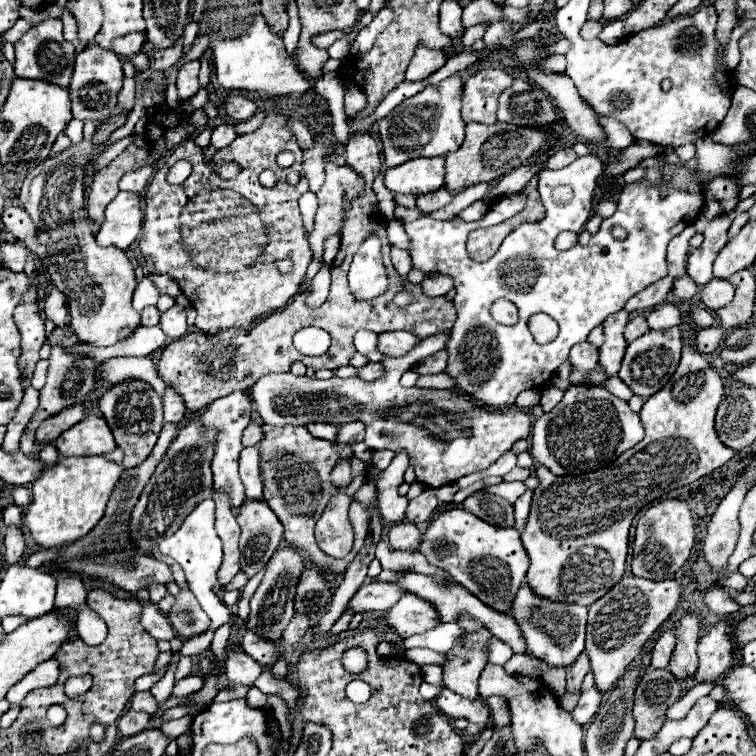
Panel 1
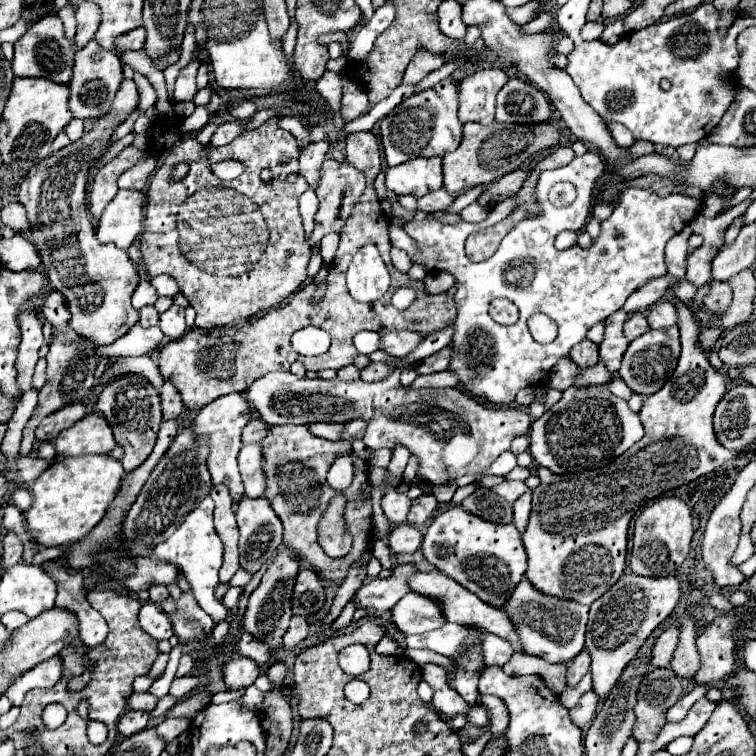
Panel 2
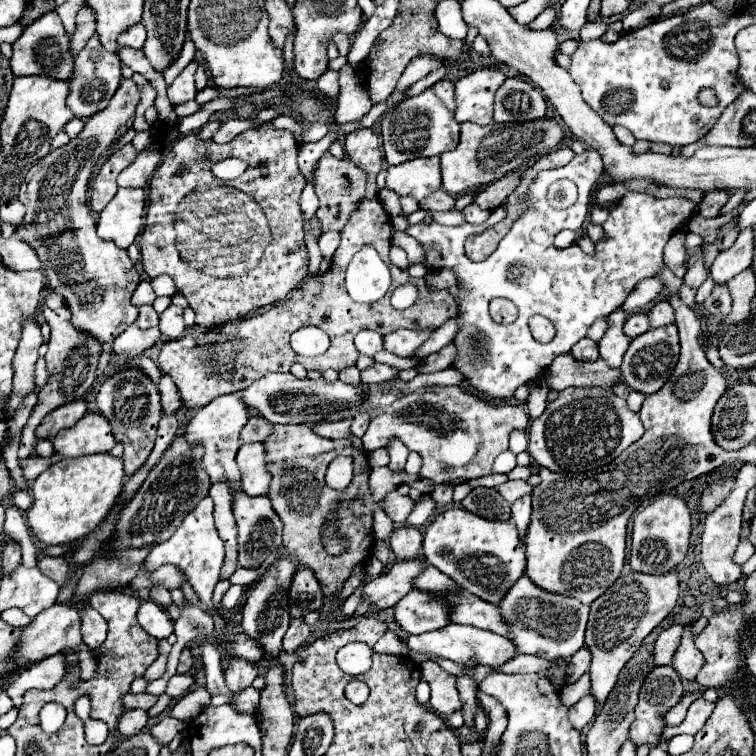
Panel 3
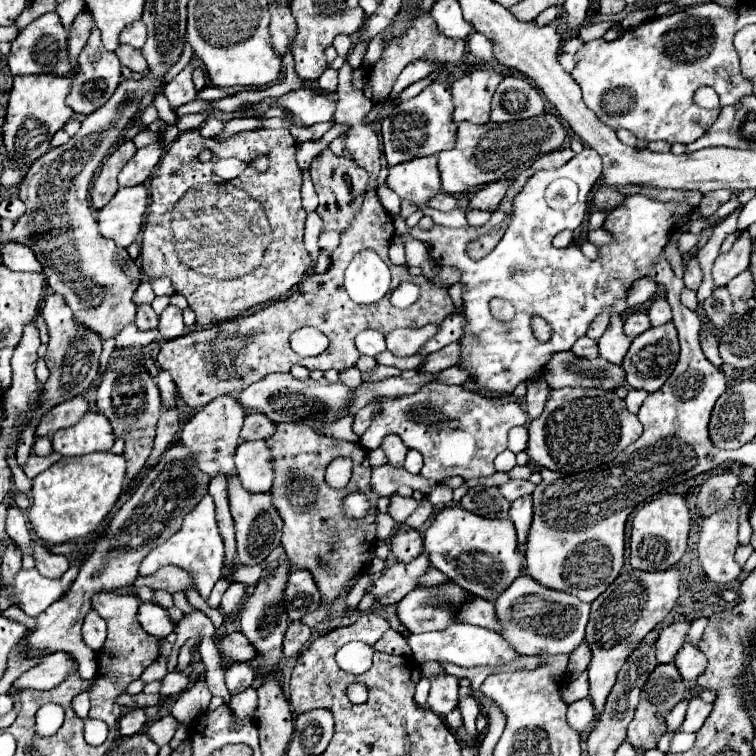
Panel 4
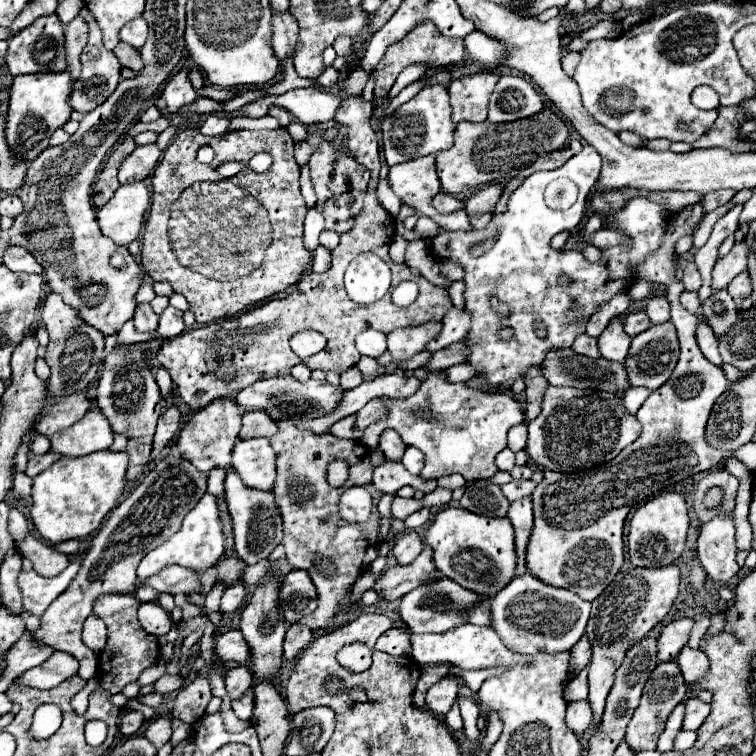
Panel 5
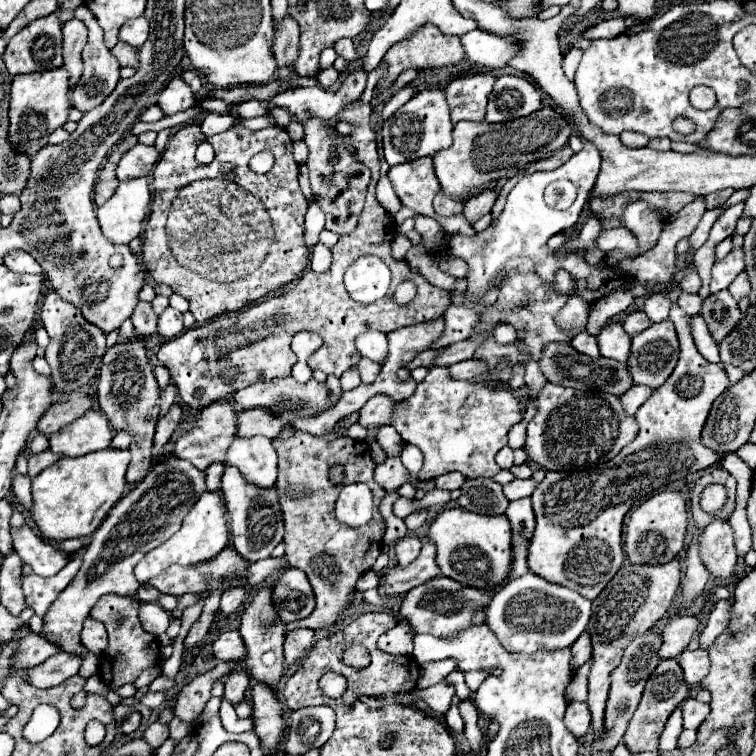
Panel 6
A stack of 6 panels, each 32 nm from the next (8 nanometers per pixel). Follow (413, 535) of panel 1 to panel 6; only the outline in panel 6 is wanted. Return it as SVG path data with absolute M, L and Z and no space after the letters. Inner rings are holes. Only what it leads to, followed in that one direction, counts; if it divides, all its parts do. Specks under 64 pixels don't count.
M406 536L402 540L396 542L396 558L398 558L398 566L406 568L412 560L416 560L416 556L420 554L420 540L418 536Z

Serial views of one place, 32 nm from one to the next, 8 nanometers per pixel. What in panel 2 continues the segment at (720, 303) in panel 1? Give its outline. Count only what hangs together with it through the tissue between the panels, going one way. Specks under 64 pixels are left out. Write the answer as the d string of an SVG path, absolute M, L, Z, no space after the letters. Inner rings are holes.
M712 282L710 294L704 298L706 310L714 316L722 316L724 310L730 306L730 302L732 302L732 290L728 282Z

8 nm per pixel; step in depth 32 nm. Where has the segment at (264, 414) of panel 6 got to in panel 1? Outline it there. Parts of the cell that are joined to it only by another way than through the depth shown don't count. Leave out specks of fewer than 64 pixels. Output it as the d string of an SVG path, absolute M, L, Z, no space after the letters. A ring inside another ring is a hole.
M252 420L252 422L246 426L244 434L242 434L242 444L244 444L244 446L252 446L252 444L258 444L258 442L264 438L262 434L264 434L264 432L262 432L262 424Z

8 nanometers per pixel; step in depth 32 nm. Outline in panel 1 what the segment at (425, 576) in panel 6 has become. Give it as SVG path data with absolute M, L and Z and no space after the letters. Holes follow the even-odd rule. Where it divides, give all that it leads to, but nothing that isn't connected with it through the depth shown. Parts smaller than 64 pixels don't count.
M372 580L360 586L360 590L352 596L348 606L354 612L368 612L368 610L386 612L400 600L400 596L404 596L404 588L400 588L400 584Z

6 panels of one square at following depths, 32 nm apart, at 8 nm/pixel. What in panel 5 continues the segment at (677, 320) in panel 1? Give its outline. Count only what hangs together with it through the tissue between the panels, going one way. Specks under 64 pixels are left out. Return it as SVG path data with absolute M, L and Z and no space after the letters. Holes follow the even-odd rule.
M652 296L646 304L646 314L652 324L662 324L670 320L670 304L664 296Z

